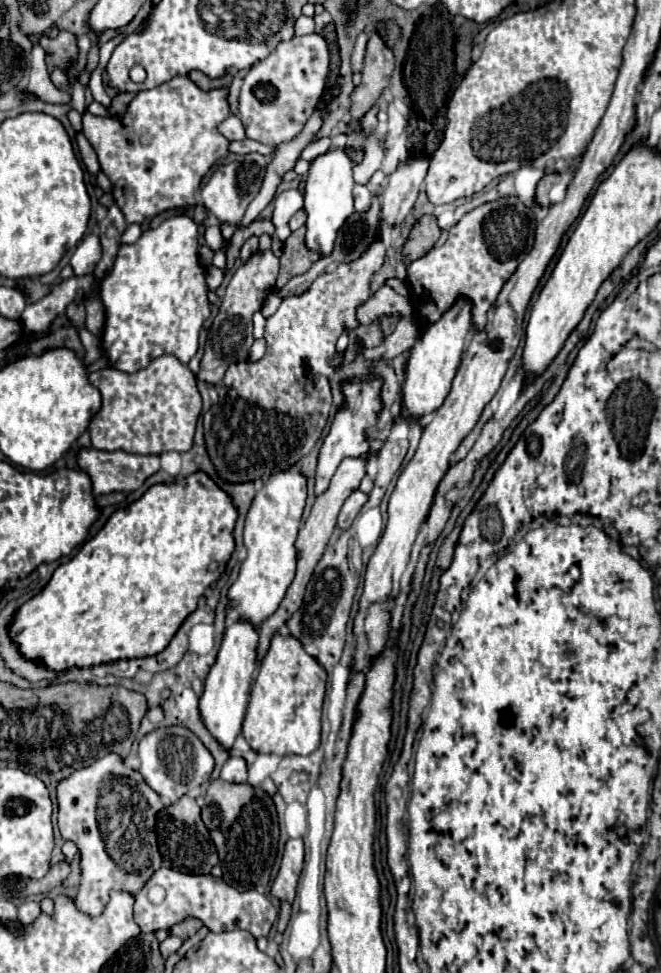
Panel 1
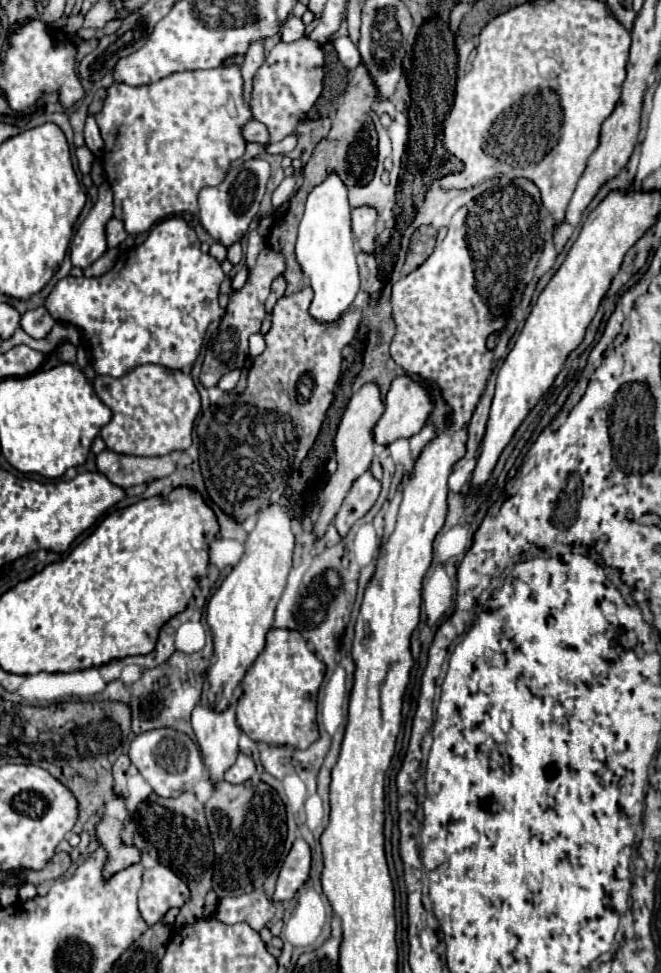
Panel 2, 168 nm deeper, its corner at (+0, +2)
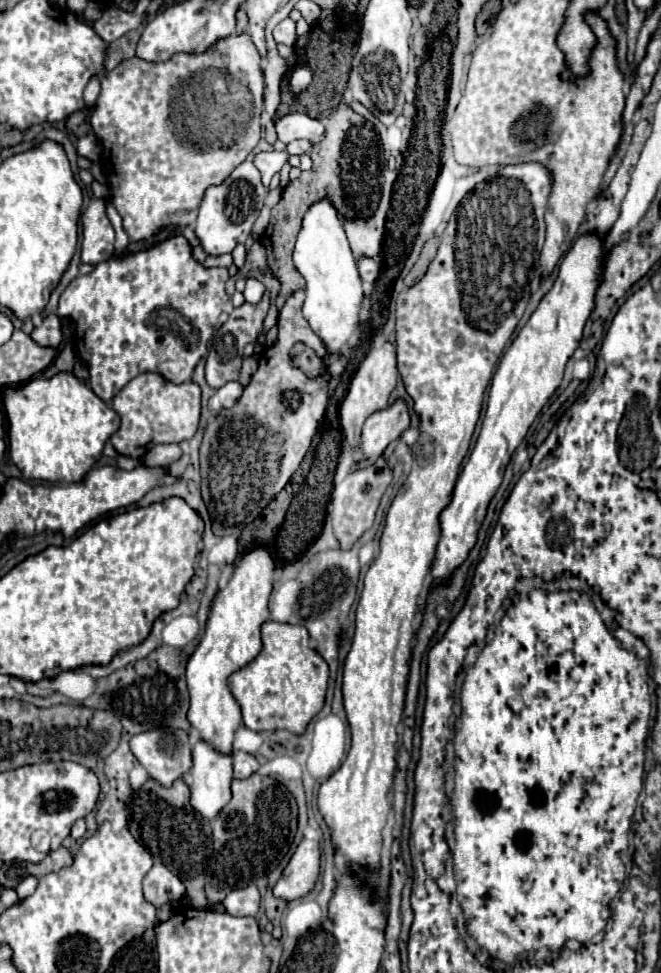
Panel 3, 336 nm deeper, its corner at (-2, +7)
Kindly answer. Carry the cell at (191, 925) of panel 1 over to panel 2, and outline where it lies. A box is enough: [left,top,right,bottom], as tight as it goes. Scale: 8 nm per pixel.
[137,793,213,925]

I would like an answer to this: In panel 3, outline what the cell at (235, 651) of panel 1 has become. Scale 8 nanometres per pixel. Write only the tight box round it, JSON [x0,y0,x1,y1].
[191,738,233,818]

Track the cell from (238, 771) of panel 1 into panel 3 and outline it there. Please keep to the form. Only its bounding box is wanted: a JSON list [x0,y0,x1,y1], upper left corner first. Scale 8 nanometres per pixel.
[233,752,259,778]

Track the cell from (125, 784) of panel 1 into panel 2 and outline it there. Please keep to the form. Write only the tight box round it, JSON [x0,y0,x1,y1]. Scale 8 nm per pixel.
[97,797,141,875]

